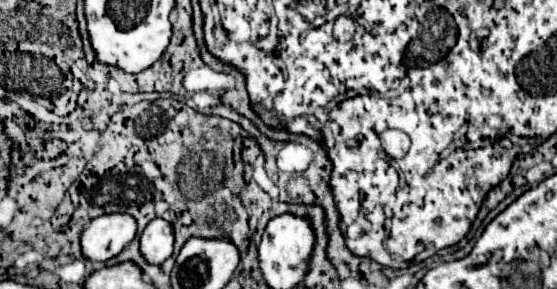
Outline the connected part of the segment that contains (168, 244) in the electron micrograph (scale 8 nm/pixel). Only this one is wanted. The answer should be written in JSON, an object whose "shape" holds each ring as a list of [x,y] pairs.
{"shape":[[[154,219],[140,235],[140,253],[150,265],[160,265],[172,255],[174,233],[172,225],[164,219]]]}

